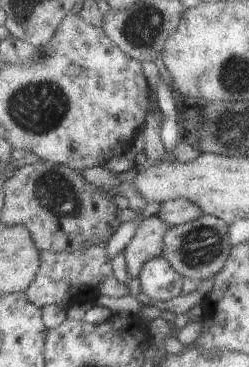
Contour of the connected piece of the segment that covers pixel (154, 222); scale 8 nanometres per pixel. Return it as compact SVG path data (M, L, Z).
M154 215L141 224L136 235L126 248L125 255L128 262L128 274L133 279L140 279L145 264L162 257L165 247L165 236L171 230L161 216Z

